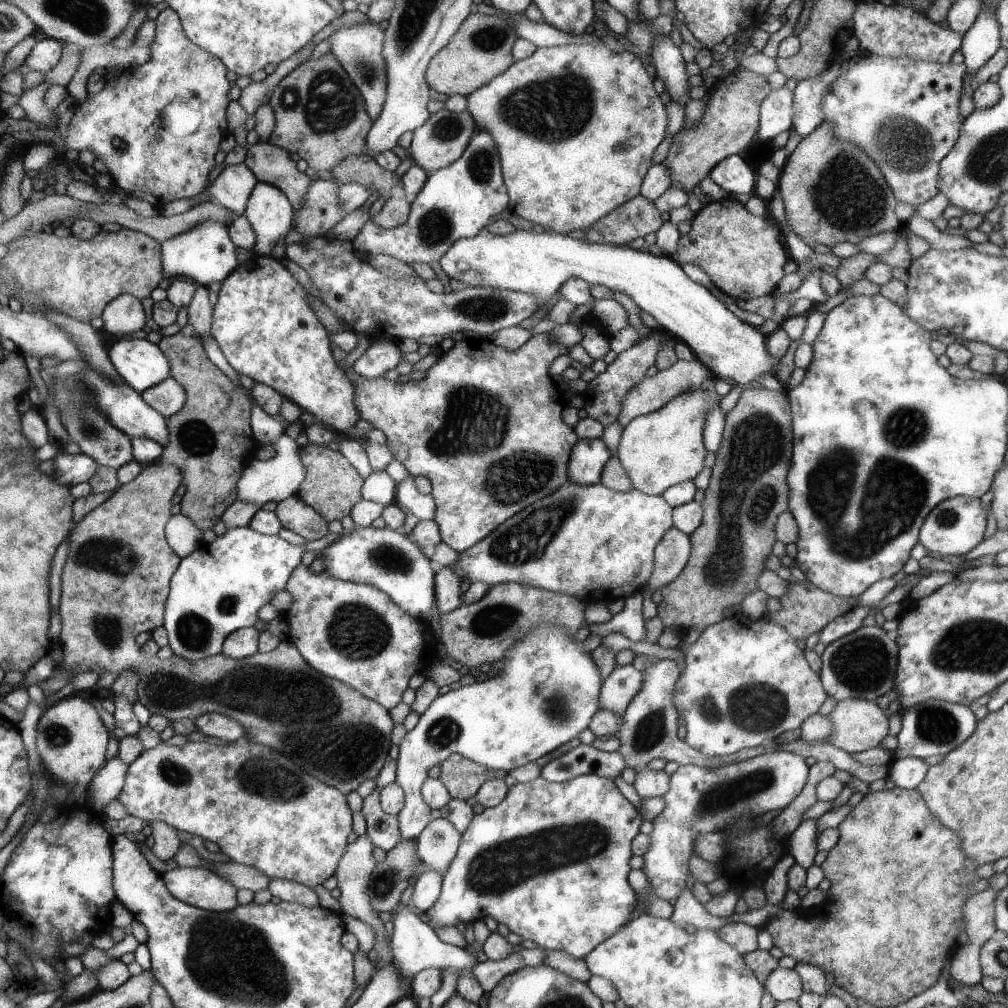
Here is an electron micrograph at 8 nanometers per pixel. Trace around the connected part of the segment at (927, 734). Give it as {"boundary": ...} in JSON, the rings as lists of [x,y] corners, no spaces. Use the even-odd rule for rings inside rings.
{"boundary":[[[928,699],[924,703],[918,703],[907,709],[901,719],[901,730],[896,736],[898,748],[893,752],[895,759],[902,757],[925,759],[934,754],[944,756],[970,738],[978,724],[973,707],[949,703],[940,699]]]}

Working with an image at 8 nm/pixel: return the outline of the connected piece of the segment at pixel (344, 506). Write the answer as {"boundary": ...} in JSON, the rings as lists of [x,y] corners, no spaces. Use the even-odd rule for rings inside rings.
{"boundary":[[[306,445],[300,448],[301,461],[305,465],[305,480],[297,491],[306,504],[317,509],[327,521],[341,521],[351,513],[352,507],[360,502],[362,476],[339,451],[324,445]]]}

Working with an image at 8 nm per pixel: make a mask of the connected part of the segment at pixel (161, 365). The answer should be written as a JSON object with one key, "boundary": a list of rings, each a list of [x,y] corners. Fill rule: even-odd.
{"boundary":[[[119,339],[109,353],[123,382],[137,393],[148,390],[171,375],[169,357],[148,339]]]}

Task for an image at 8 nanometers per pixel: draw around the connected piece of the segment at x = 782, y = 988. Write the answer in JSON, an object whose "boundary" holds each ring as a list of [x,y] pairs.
{"boundary":[[[780,966],[769,975],[764,984],[764,989],[768,991],[777,1002],[795,1000],[800,998],[804,992],[802,979],[794,969],[785,969]]]}

